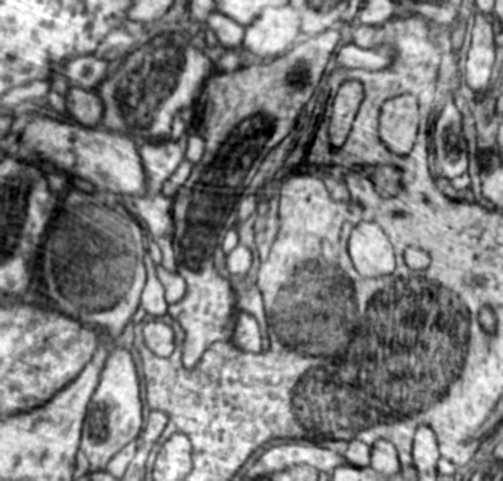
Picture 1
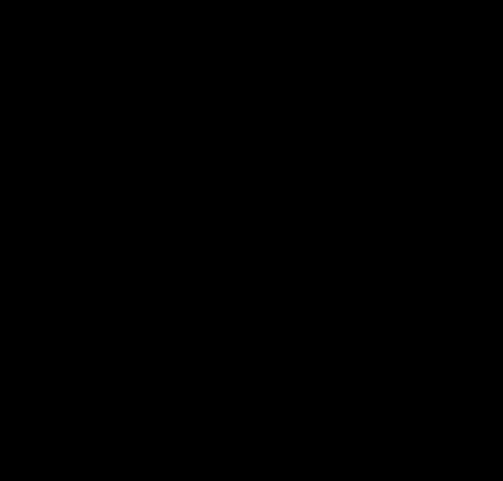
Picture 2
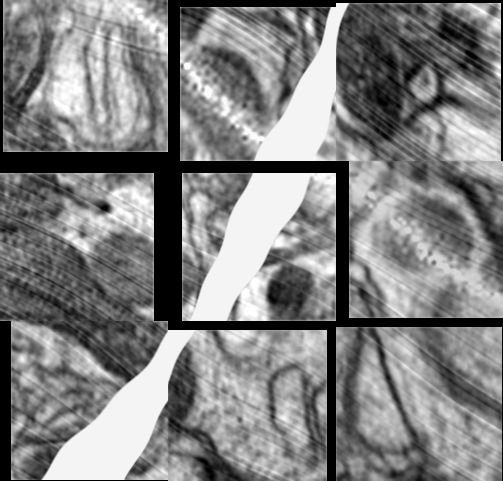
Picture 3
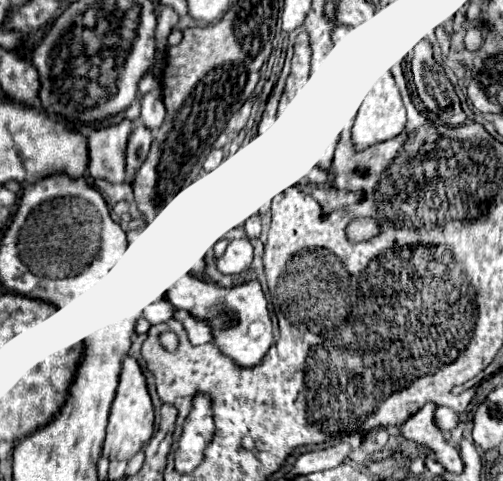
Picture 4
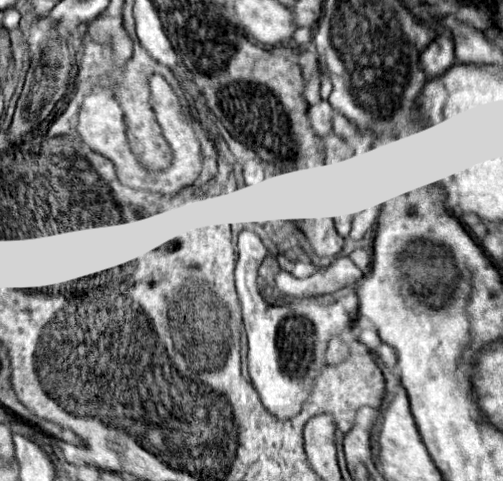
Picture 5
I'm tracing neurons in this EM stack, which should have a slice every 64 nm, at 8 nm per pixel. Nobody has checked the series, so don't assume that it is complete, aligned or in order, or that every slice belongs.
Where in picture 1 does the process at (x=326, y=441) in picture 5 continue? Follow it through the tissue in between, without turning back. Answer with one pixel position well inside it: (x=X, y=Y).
(x=174, y=463)

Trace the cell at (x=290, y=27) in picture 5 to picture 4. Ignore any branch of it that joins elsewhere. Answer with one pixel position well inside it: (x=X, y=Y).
(x=210, y=0)

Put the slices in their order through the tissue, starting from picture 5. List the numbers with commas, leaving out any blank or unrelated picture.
5, 3, 4, 1

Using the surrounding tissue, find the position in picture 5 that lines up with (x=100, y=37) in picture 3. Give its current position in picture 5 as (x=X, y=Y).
(x=136, y=80)

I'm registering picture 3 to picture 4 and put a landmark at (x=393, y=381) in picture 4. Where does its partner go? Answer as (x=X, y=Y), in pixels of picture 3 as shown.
(x=83, y=331)

